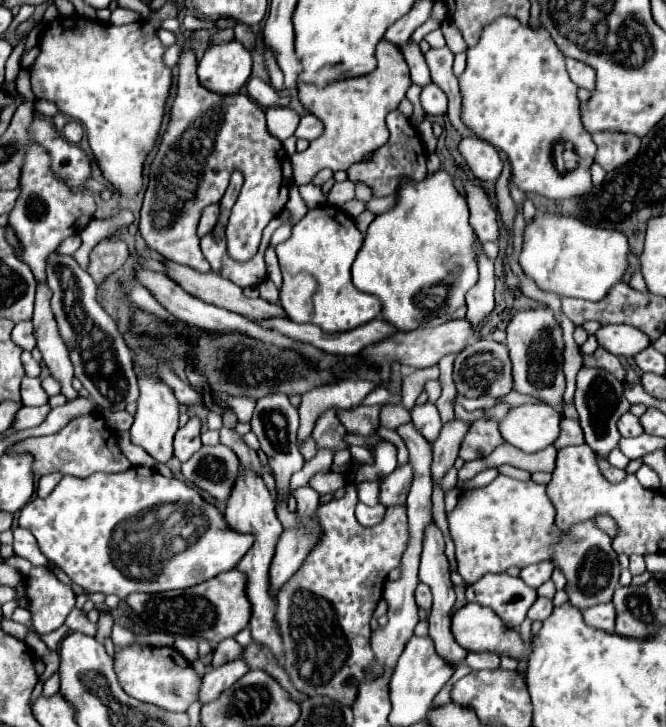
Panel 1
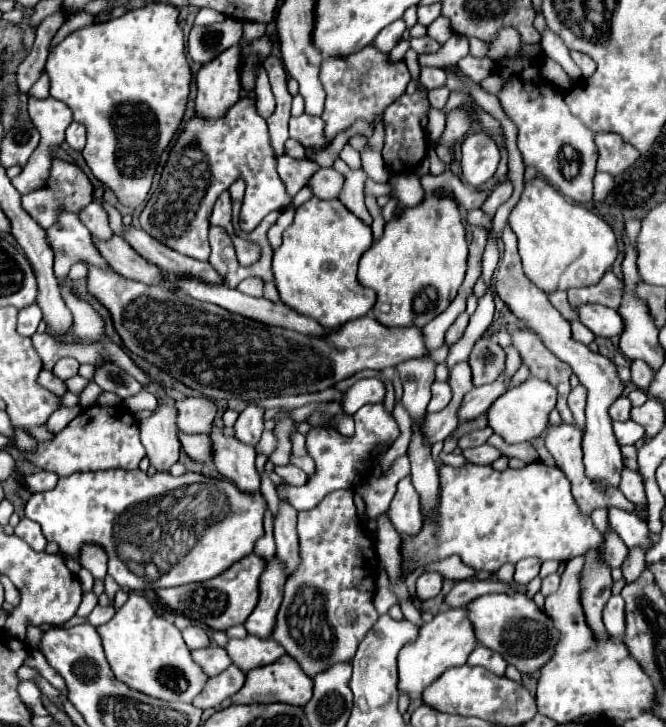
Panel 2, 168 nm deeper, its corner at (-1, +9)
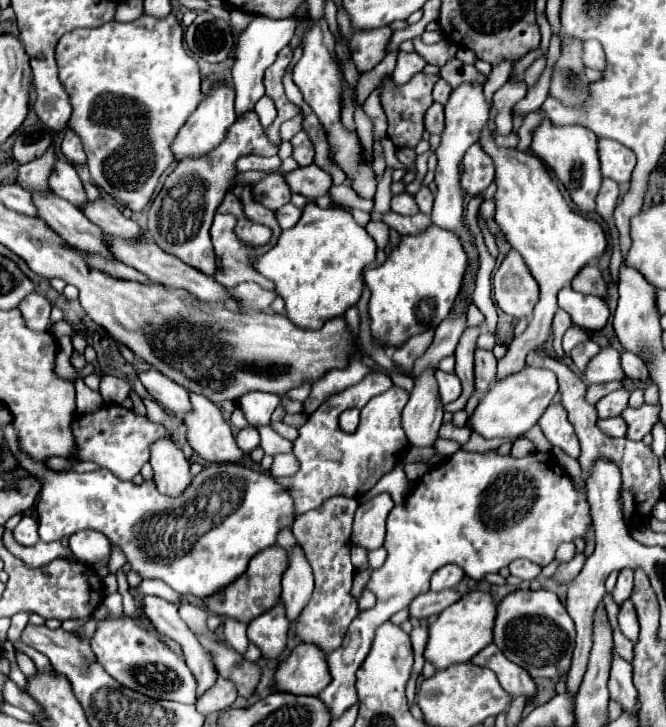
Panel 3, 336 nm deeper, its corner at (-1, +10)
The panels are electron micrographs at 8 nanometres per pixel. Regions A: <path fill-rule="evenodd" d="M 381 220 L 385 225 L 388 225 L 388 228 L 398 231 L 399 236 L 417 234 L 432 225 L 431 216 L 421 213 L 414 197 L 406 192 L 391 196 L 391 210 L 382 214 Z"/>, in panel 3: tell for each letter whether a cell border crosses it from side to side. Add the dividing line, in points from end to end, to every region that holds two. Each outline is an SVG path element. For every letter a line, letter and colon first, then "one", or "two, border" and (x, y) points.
A: two, border (391, 210), (403, 215), (413, 215), (419, 212)

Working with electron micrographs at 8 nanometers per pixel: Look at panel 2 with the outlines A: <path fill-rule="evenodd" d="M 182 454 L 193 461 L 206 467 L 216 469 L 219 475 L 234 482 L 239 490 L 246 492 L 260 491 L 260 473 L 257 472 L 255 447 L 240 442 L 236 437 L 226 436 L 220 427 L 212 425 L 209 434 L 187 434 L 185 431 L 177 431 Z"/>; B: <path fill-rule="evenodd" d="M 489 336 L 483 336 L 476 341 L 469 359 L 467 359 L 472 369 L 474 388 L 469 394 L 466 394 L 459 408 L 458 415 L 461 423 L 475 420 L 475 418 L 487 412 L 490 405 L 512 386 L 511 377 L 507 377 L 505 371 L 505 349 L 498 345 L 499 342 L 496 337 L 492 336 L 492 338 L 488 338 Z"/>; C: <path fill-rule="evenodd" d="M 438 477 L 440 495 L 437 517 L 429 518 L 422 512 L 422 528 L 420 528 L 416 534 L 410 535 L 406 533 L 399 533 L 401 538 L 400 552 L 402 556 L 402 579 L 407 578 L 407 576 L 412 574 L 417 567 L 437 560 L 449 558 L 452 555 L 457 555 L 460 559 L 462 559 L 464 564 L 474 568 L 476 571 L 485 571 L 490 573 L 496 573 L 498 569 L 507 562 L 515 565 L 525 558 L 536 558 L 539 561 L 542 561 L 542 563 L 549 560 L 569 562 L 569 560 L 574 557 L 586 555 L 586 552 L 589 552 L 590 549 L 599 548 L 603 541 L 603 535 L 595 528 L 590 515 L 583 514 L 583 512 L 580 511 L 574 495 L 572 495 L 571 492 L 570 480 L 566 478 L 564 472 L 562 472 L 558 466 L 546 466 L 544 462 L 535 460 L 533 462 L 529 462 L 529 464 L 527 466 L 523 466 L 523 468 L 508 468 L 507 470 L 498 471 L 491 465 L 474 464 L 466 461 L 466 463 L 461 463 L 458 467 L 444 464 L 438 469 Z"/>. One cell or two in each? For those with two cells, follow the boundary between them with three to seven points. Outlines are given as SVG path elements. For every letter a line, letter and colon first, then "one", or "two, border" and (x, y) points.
A: two, border (209, 434), (210, 450), (211, 465)
B: two, border (504, 371), (491, 382), (474, 387)
C: one

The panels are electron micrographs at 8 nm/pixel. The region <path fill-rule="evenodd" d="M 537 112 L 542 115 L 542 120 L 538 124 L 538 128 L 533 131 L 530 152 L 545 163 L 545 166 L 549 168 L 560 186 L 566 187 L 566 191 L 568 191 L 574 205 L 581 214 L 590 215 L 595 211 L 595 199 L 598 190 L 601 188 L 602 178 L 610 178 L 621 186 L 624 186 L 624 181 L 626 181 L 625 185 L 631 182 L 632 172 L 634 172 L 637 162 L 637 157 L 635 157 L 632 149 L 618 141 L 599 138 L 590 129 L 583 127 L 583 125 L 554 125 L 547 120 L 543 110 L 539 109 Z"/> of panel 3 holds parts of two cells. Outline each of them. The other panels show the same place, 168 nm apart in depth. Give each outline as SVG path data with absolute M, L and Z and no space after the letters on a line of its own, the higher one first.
M543 110L537 112L542 115L542 120L533 131L530 152L545 163L560 186L566 187L577 210L590 215L595 211L595 199L603 178L598 156L599 137L583 125L554 125L547 120Z
M599 138L598 156L603 178L610 178L621 186L631 182L632 172L636 166L637 157L634 151L618 141Z

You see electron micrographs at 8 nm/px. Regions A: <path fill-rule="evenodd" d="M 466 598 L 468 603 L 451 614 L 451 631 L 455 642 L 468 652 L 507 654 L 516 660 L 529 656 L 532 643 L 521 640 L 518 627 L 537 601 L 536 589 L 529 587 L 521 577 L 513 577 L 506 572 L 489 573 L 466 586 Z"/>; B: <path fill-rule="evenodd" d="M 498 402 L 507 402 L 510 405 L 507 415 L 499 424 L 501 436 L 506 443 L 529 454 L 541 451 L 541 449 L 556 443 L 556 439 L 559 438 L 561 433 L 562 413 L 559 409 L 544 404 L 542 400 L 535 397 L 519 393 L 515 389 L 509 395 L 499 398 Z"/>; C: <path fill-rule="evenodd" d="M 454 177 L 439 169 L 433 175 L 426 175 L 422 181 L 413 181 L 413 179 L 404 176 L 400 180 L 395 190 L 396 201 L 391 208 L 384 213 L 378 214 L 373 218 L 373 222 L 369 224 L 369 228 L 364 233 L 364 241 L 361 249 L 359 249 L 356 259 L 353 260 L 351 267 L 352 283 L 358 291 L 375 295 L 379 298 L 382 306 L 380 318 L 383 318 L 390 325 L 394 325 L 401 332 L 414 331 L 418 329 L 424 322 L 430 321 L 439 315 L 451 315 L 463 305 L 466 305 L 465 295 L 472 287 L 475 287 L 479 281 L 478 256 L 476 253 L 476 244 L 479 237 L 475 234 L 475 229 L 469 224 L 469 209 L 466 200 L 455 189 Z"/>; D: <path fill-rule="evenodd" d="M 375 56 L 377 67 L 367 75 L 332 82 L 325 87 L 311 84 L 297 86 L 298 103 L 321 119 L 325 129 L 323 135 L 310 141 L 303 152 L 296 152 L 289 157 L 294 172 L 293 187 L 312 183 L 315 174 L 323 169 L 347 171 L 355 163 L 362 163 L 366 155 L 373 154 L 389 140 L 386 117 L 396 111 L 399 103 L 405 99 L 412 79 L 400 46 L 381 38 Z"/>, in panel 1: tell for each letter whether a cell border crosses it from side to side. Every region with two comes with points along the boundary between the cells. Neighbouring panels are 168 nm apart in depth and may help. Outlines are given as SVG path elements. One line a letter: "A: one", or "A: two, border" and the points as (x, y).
A: two, border (468, 602), (477, 602), (488, 606), (509, 627), (517, 630)
B: two, border (541, 402), (520, 404), (510, 408)
C: one
D: one

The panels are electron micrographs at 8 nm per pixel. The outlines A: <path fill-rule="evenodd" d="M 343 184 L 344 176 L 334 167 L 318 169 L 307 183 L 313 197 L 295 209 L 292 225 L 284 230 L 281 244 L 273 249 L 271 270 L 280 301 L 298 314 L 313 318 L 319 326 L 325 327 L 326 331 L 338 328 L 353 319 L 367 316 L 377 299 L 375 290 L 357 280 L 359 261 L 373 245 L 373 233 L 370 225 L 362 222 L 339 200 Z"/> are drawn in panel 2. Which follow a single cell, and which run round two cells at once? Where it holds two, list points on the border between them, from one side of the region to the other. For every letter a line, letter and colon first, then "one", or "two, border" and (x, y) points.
A: two, border (313, 197), (326, 199), (338, 199)

